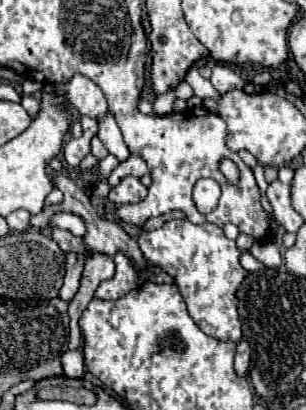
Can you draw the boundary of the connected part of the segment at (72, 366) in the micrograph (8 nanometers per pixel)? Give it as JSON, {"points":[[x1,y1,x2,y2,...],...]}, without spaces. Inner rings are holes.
{"points":[[81,349,67,351,61,357,61,363,63,363,65,377,73,377,73,379,81,379,83,377,83,353,81,353]]}

